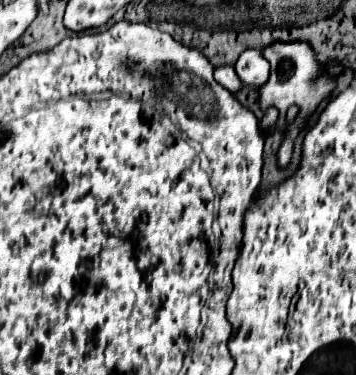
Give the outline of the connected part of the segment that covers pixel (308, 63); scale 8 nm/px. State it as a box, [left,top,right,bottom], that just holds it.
[258,44,334,166]

